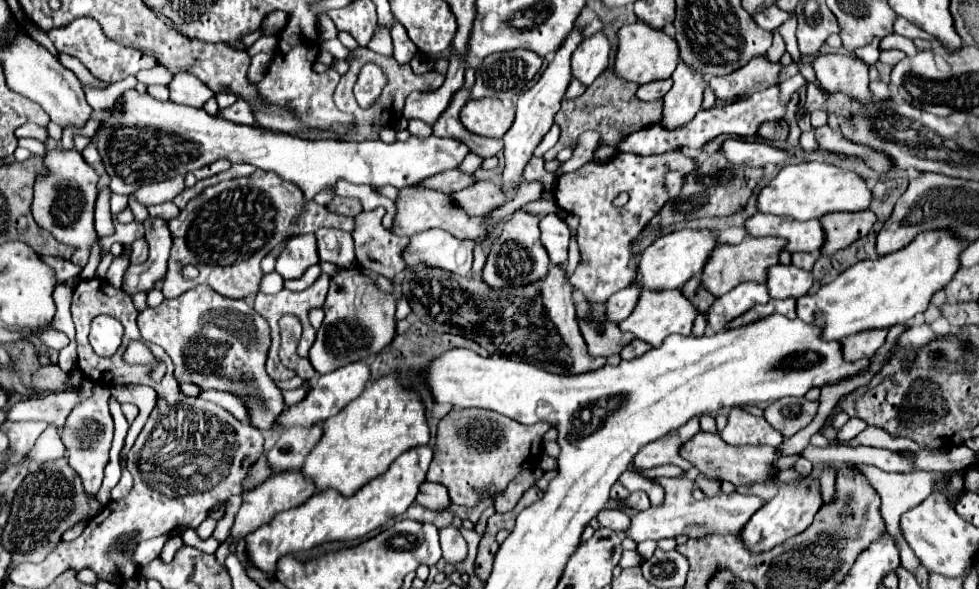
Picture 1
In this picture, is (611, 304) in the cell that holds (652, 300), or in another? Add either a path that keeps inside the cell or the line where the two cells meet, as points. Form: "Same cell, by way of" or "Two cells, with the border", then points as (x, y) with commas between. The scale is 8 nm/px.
Two cells, with the border (619, 324), (632, 314), (633, 308), (636, 306), (643, 290)

